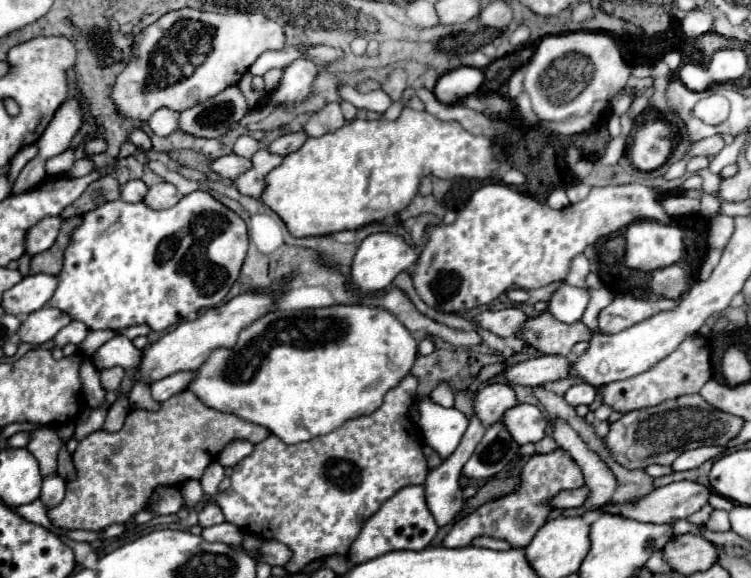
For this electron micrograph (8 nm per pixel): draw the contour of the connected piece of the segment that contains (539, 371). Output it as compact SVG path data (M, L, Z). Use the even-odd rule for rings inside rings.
M539 356L507 368L505 378L509 382L533 388L561 378L569 378L571 372L573 366L567 356Z

